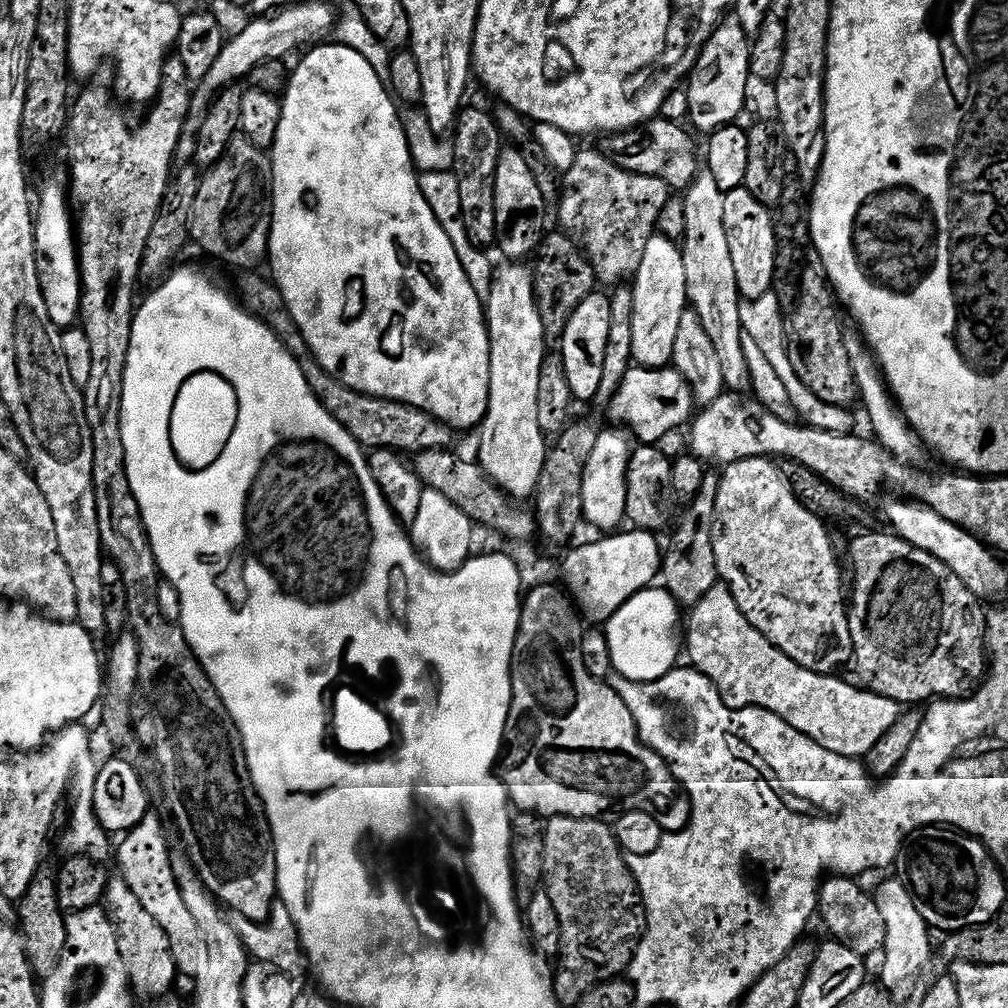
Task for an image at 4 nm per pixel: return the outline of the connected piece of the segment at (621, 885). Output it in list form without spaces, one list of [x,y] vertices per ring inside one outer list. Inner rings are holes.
[[[554,816],[547,821],[544,830],[542,888],[550,894],[554,914],[558,914],[560,923],[560,969],[556,972],[556,980],[554,976],[554,991],[562,1006],[579,1005],[581,998],[594,986],[623,977],[642,935],[642,901],[636,884],[637,873],[627,864],[629,861],[616,841],[615,831],[604,823],[603,819],[587,816]]]

